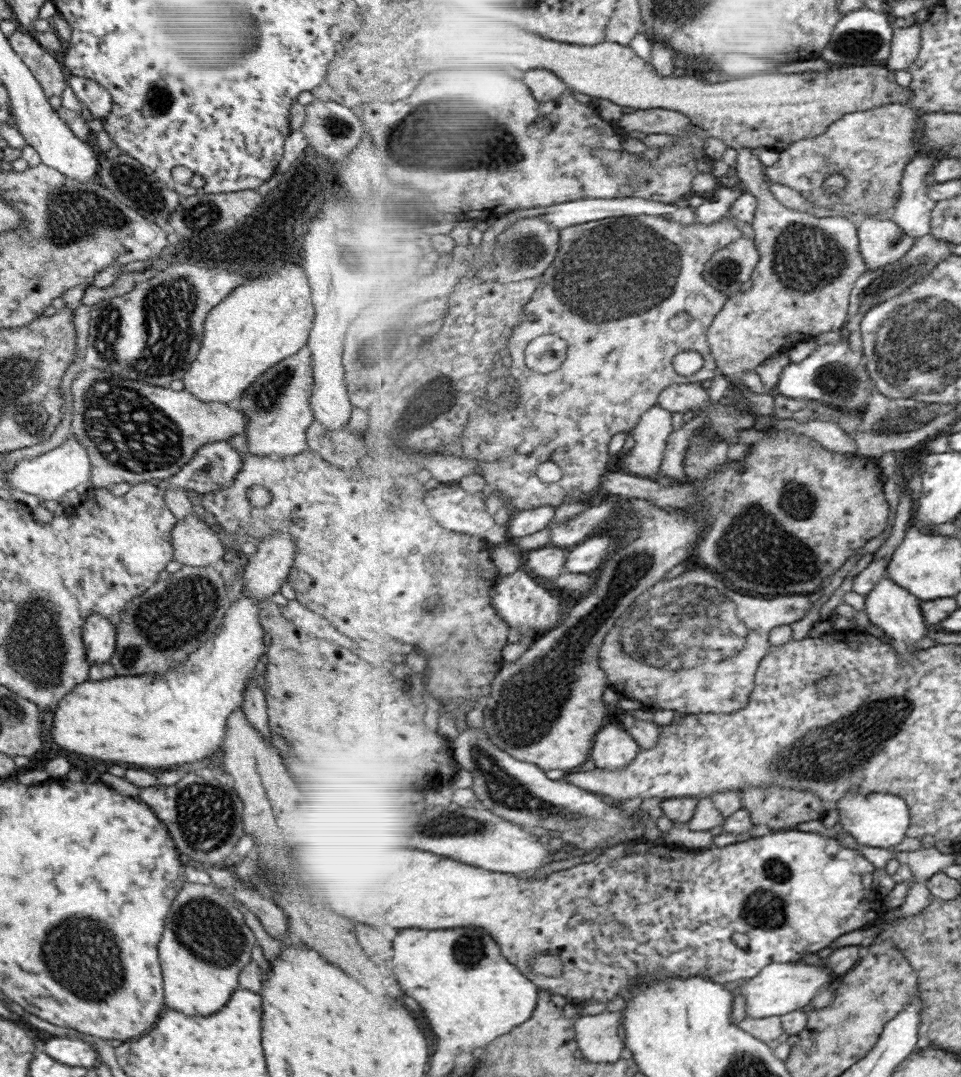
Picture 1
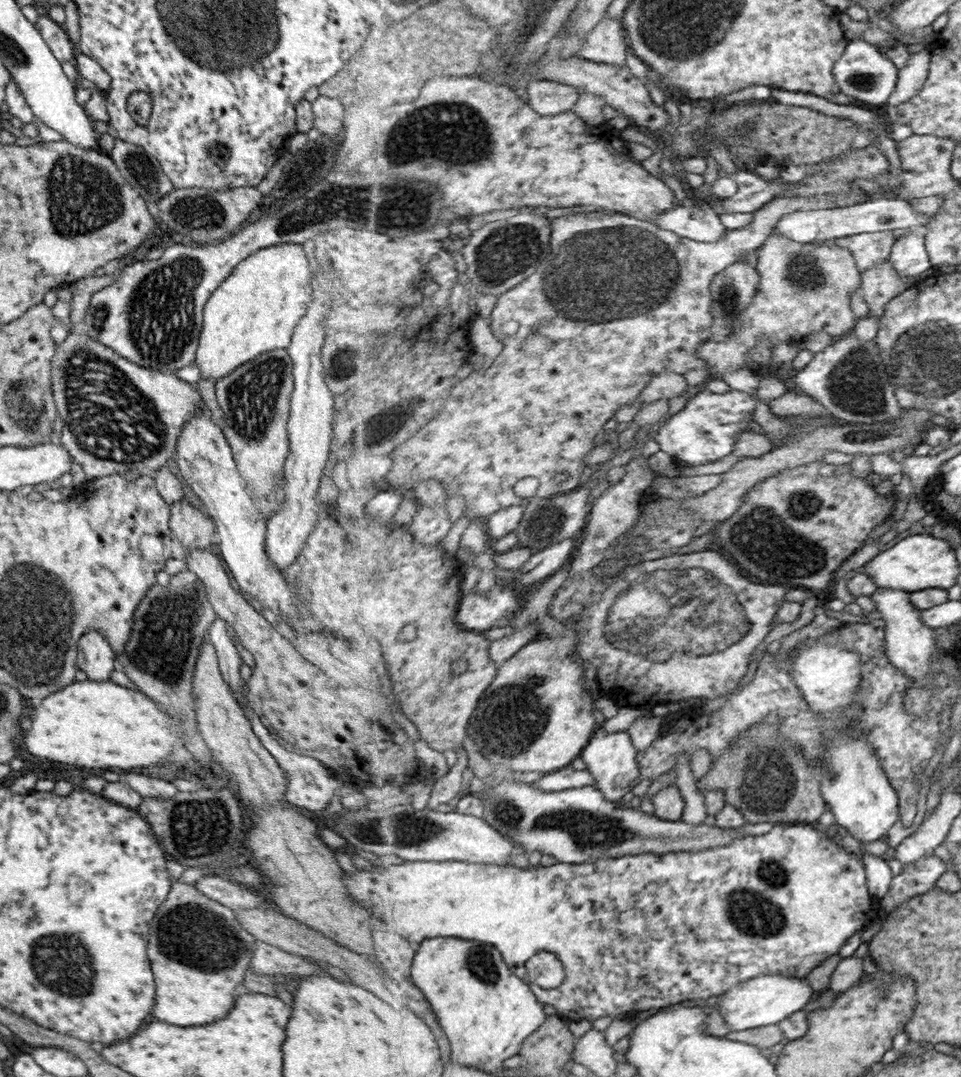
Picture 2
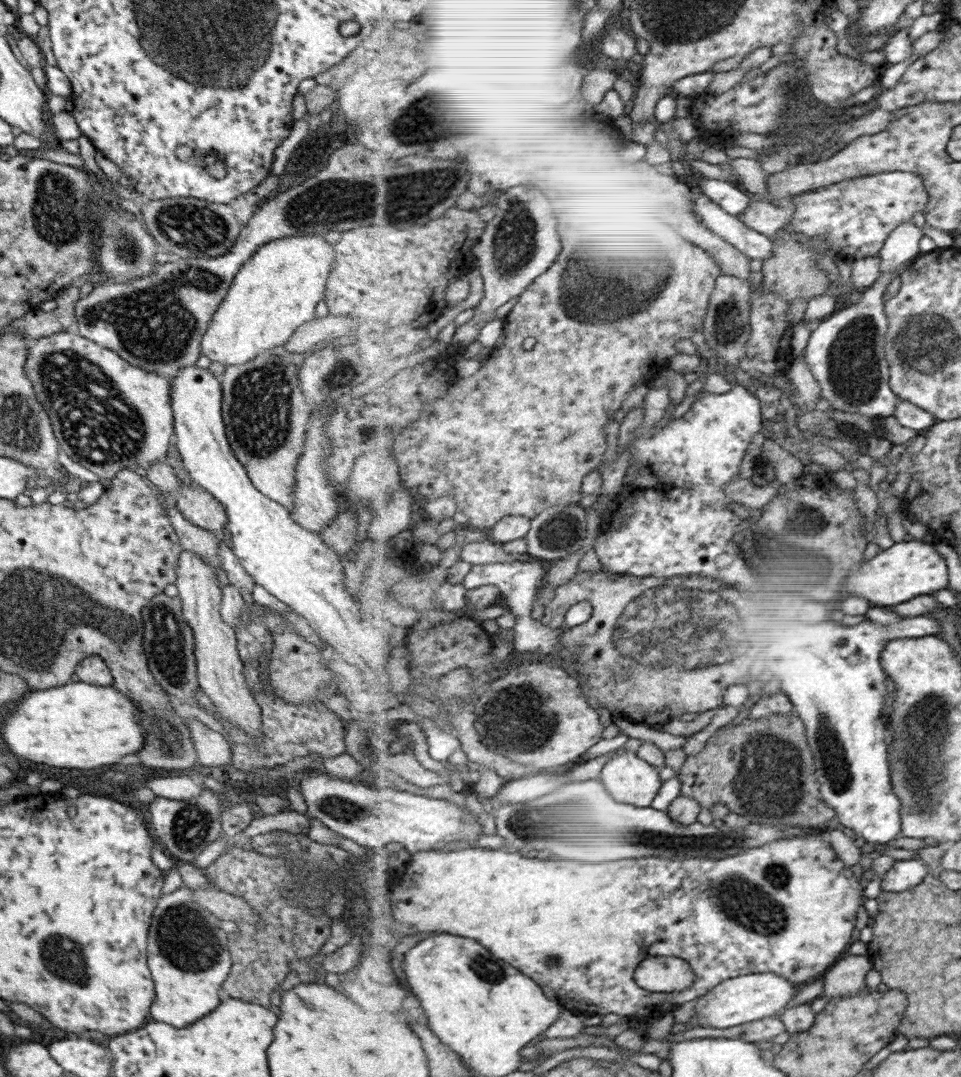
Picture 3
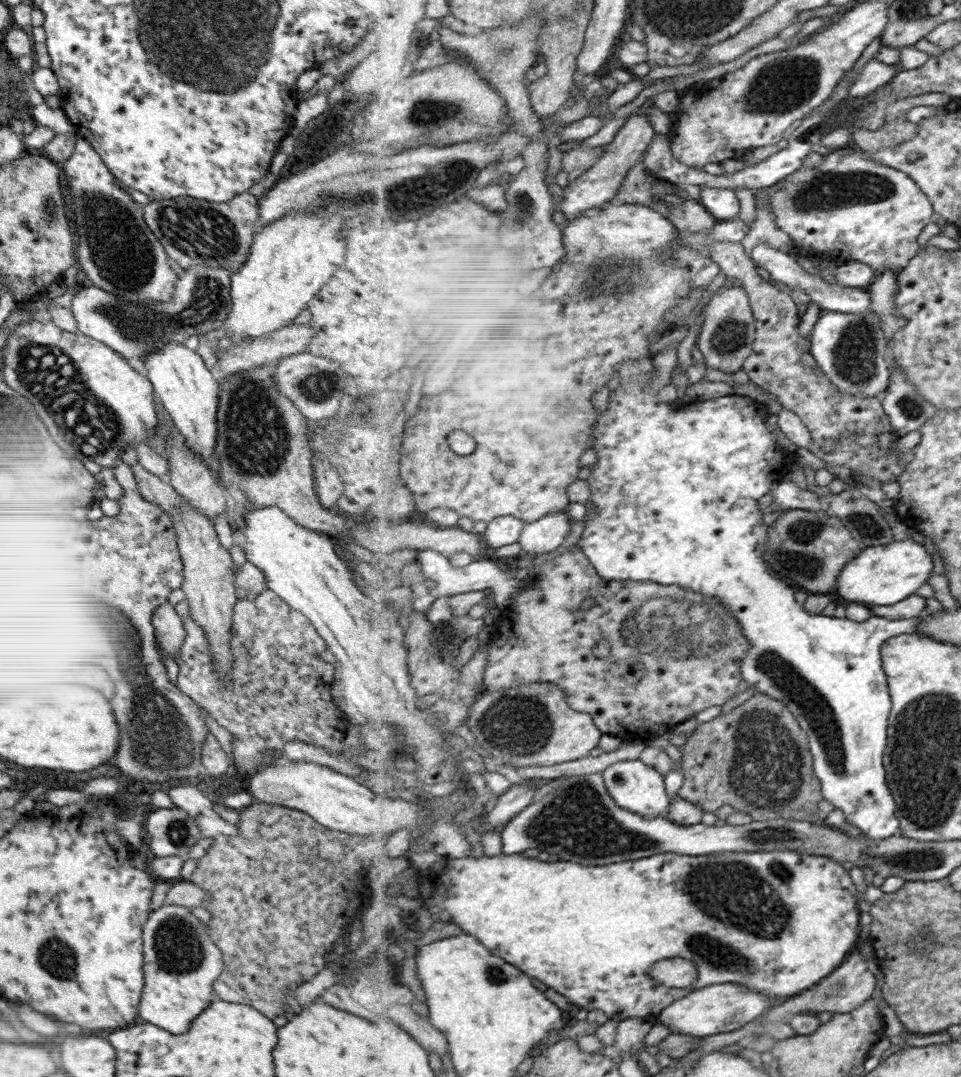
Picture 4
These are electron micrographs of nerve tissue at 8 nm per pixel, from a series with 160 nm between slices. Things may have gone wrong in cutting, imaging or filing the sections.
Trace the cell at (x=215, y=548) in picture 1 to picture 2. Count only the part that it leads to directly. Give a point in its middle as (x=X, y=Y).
(x=191, y=529)

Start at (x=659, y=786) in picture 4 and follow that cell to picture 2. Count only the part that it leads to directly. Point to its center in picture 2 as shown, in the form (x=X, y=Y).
(x=612, y=757)

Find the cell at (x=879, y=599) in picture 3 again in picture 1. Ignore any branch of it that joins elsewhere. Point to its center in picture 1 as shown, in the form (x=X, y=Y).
(x=933, y=566)

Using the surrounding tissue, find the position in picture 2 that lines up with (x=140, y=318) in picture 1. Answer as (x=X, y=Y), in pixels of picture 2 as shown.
(x=143, y=307)

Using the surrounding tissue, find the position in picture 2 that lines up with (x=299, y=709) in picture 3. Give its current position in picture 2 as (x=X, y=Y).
(x=294, y=731)

